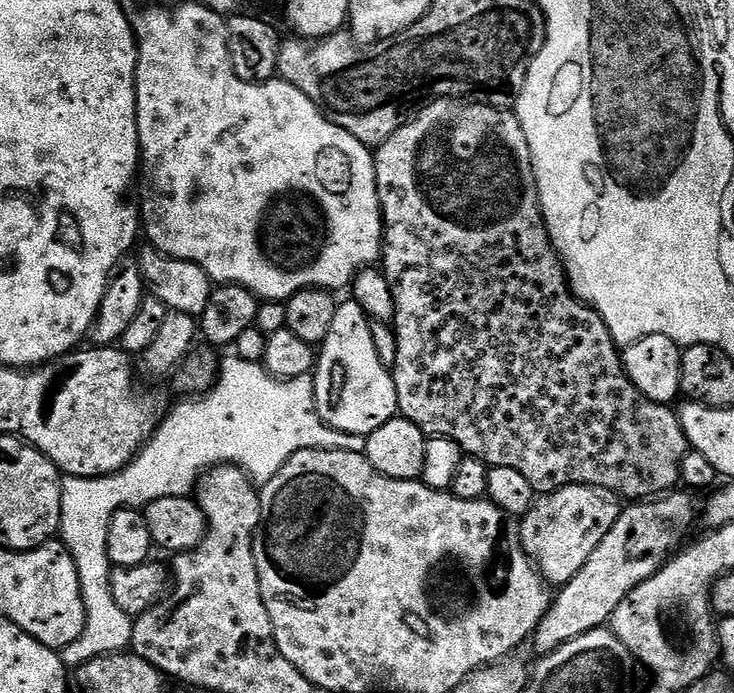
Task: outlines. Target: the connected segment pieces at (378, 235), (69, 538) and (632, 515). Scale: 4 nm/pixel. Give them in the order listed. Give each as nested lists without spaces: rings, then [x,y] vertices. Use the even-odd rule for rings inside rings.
[[[203,2],[180,4],[177,8],[152,8],[142,13],[140,17],[135,17],[134,31],[138,45],[138,55],[136,58],[136,121],[138,122],[138,142],[140,143],[140,163],[142,165],[142,175],[138,180],[138,207],[142,221],[142,232],[145,237],[148,235],[147,243],[151,247],[155,248],[158,252],[163,252],[165,256],[173,256],[175,260],[194,262],[198,266],[202,266],[202,270],[217,285],[237,284],[253,292],[261,301],[278,300],[287,302],[290,297],[298,294],[304,288],[347,289],[351,285],[353,278],[360,273],[361,268],[373,267],[381,259],[384,247],[384,215],[380,213],[380,199],[376,189],[376,162],[373,149],[369,148],[367,144],[358,142],[358,138],[354,138],[354,134],[350,134],[346,129],[340,128],[334,122],[326,119],[323,112],[316,107],[314,101],[306,98],[306,94],[302,94],[302,90],[298,90],[298,86],[290,86],[288,82],[279,78],[270,79],[265,84],[251,84],[245,80],[240,80],[238,74],[234,74],[234,66],[230,62],[228,26],[225,17],[221,13],[213,12],[211,8],[207,8]]]
[[[229,354],[225,360],[223,357],[212,387],[199,398],[181,399],[184,401],[173,412],[171,409],[165,415],[157,426],[156,433],[125,468],[109,476],[63,477],[62,518],[58,536],[76,563],[84,603],[84,629],[74,642],[70,642],[70,646],[59,649],[60,661],[65,666],[83,666],[92,660],[123,653],[131,645],[133,617],[122,614],[122,610],[114,606],[114,598],[110,598],[108,576],[114,565],[108,560],[106,534],[110,530],[110,518],[114,518],[118,510],[143,510],[158,498],[191,497],[196,485],[200,483],[201,476],[217,464],[239,464],[241,470],[252,481],[263,486],[270,482],[270,478],[274,478],[274,474],[278,474],[278,470],[282,470],[282,466],[295,452],[301,452],[304,448],[364,453],[368,437],[350,434],[343,427],[331,428],[330,425],[324,424],[323,418],[316,413],[316,391],[318,385],[311,375],[282,380],[278,376],[270,375],[263,363],[246,362],[240,356]]]
[[[673,490],[650,500],[629,503],[621,511],[618,522],[610,526],[610,534],[606,534],[606,538],[598,542],[594,554],[586,558],[586,566],[582,566],[582,570],[578,570],[578,574],[574,574],[574,578],[570,578],[570,582],[563,585],[557,591],[560,593],[557,596],[555,593],[554,599],[549,603],[542,622],[536,627],[534,644],[536,643],[537,653],[553,652],[566,642],[587,632],[593,632],[595,628],[603,628],[611,621],[614,610],[622,606],[624,599],[642,582],[646,582],[655,572],[659,572],[673,553],[689,539],[688,531],[691,530],[692,523],[695,520],[697,523],[698,520],[698,504],[696,508],[696,500],[692,496],[695,495],[688,490]]]

